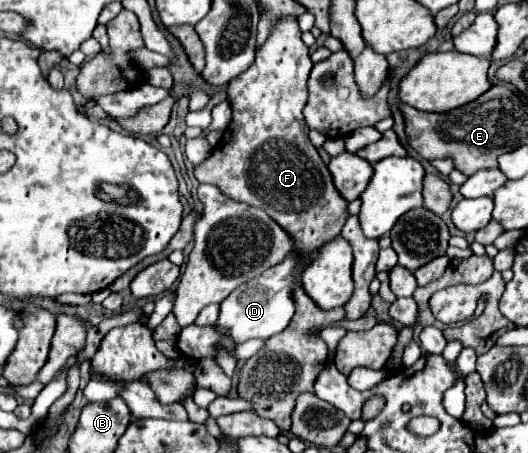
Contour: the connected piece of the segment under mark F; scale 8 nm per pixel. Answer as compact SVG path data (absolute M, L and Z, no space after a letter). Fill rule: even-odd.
M283 18L267 42L257 50L255 64L229 82L227 100L233 108L233 120L211 156L195 168L195 178L199 182L217 186L235 202L245 202L265 210L293 238L293 252L297 256L301 254L303 260L307 260L323 242L335 238L347 218L347 202L343 202L335 186L331 186L331 174L327 174L317 148L307 136L309 128L303 118L303 106L307 104L307 76L311 68L313 62L309 58L309 48L301 40L301 30L295 18Z

